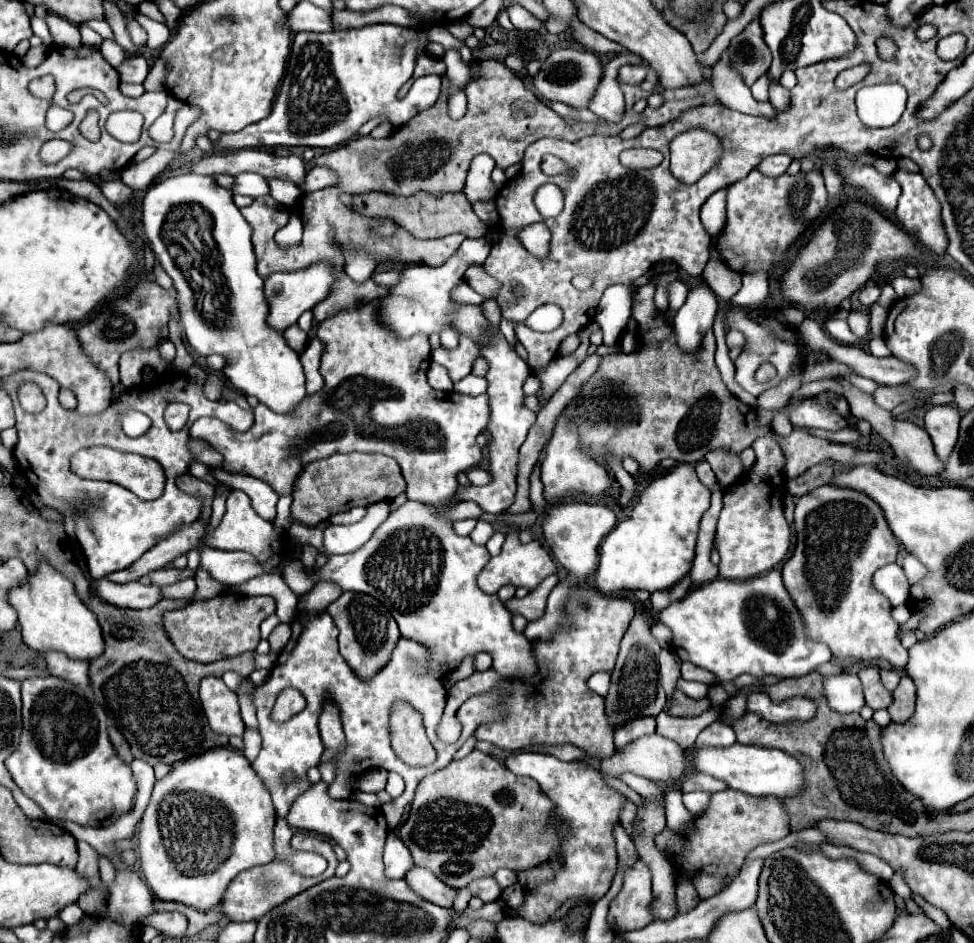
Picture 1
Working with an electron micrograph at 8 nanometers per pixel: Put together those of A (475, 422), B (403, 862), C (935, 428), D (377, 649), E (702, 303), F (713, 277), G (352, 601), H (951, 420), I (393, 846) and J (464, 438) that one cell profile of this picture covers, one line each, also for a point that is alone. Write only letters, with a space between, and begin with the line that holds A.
A J
B I
C H
D G
E
F

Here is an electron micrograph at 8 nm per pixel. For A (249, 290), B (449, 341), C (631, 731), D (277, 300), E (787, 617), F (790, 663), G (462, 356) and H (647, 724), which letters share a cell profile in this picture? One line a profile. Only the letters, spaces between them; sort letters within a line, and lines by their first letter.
A
B
C H
D
E F
G

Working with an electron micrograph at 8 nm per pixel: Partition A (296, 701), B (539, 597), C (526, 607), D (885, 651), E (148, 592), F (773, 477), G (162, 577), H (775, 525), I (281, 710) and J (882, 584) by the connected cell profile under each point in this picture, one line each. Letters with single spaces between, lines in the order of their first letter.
A I
B C
D
E
F H
G
J

